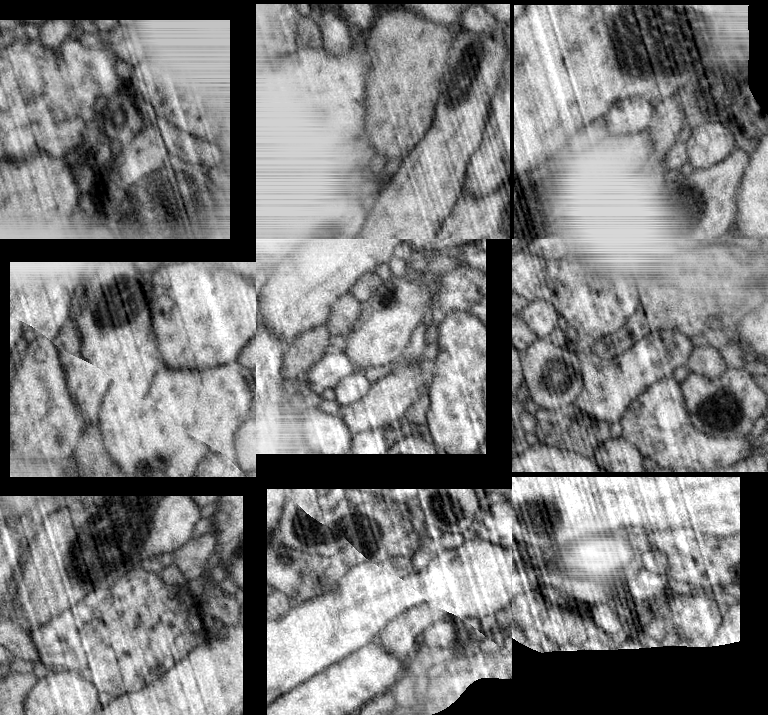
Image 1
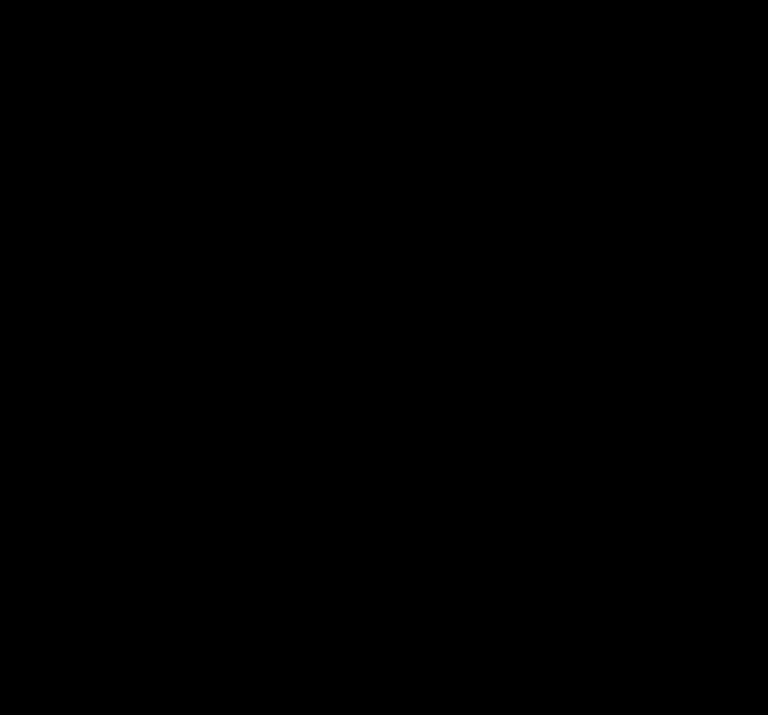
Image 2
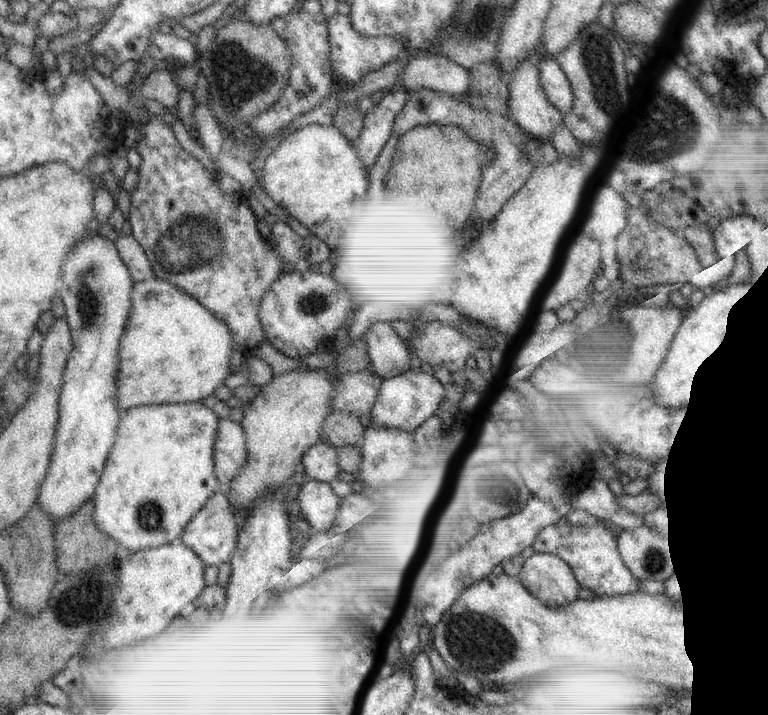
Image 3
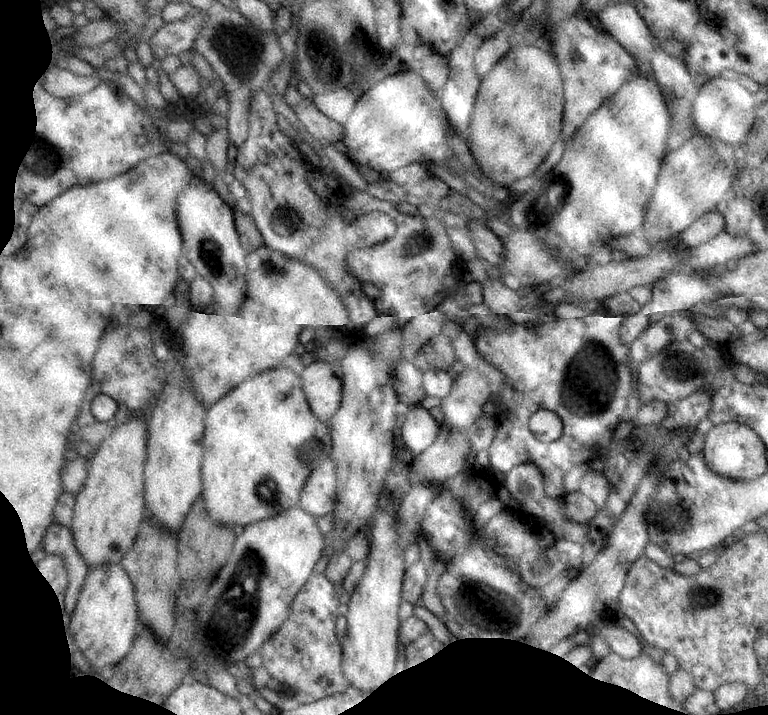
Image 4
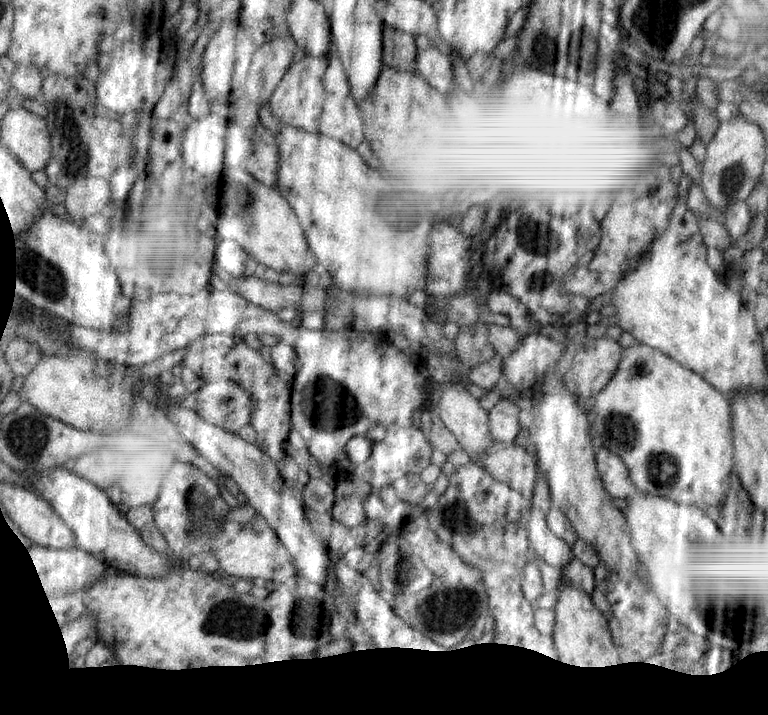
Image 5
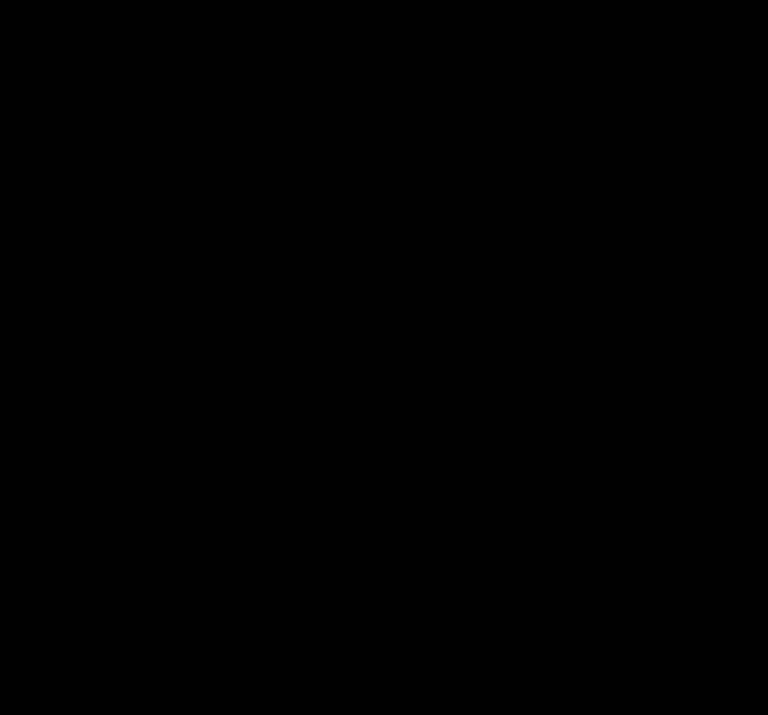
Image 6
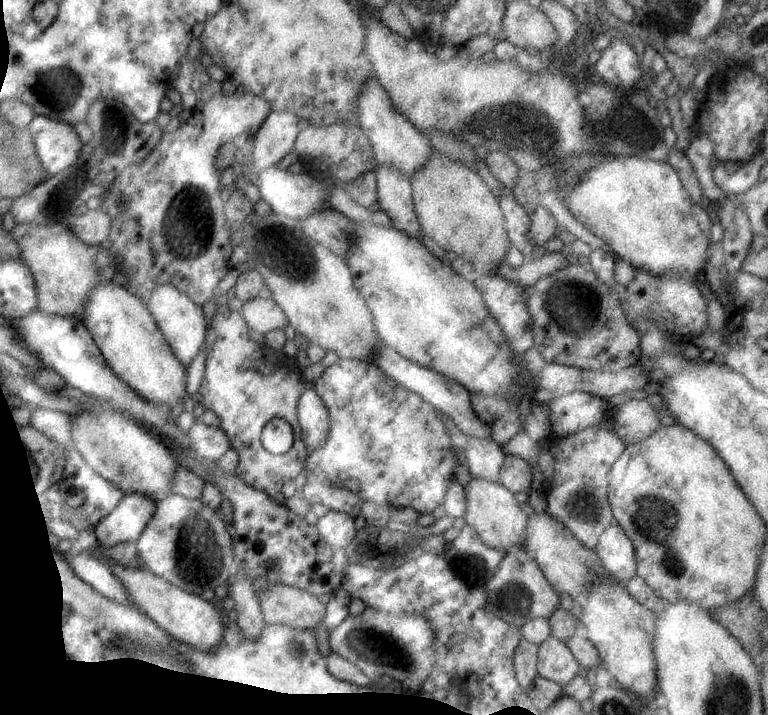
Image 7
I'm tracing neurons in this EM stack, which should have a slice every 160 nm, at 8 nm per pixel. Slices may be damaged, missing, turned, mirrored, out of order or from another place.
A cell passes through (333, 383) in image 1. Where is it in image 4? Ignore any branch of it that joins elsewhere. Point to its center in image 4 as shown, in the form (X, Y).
(407, 381)

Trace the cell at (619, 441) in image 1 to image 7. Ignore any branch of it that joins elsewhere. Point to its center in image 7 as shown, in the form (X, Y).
(185, 542)

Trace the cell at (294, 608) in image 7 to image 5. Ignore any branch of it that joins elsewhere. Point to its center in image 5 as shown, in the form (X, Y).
(248, 547)

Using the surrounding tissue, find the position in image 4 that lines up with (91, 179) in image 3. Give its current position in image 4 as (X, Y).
(203, 157)

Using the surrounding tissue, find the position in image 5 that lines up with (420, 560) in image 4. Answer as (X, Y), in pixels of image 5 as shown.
(514, 549)

